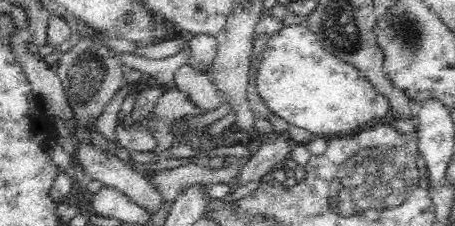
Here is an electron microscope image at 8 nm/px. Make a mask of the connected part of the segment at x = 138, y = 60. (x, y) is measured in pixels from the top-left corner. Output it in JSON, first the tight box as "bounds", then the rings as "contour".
{"bounds":[115,47,191,90],"contour":[[[189,47],[181,49],[172,56],[161,59],[151,59],[129,52],[115,52],[122,66],[130,66],[142,72],[147,72],[160,82],[164,90],[169,90],[174,84],[174,74],[183,64],[188,64],[191,56]]]}

